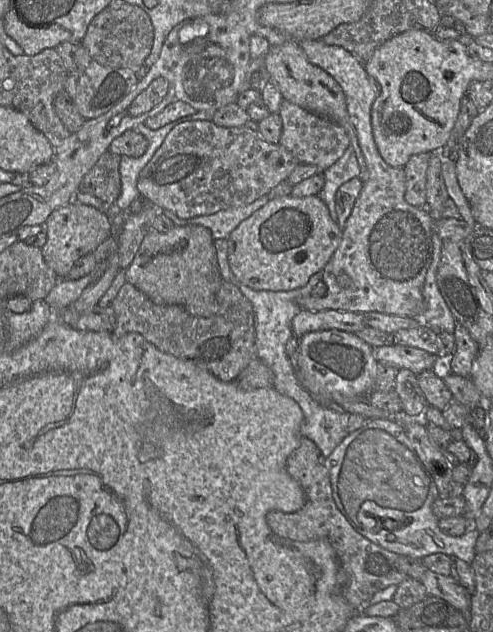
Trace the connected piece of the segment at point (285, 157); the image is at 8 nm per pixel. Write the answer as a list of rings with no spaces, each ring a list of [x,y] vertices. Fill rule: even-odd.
[[[190,120],[174,126],[151,160],[141,170],[137,189],[158,210],[169,210],[181,219],[213,215],[221,210],[246,206],[287,181],[298,160],[279,144],[264,140],[246,127],[220,127],[212,121]]]

